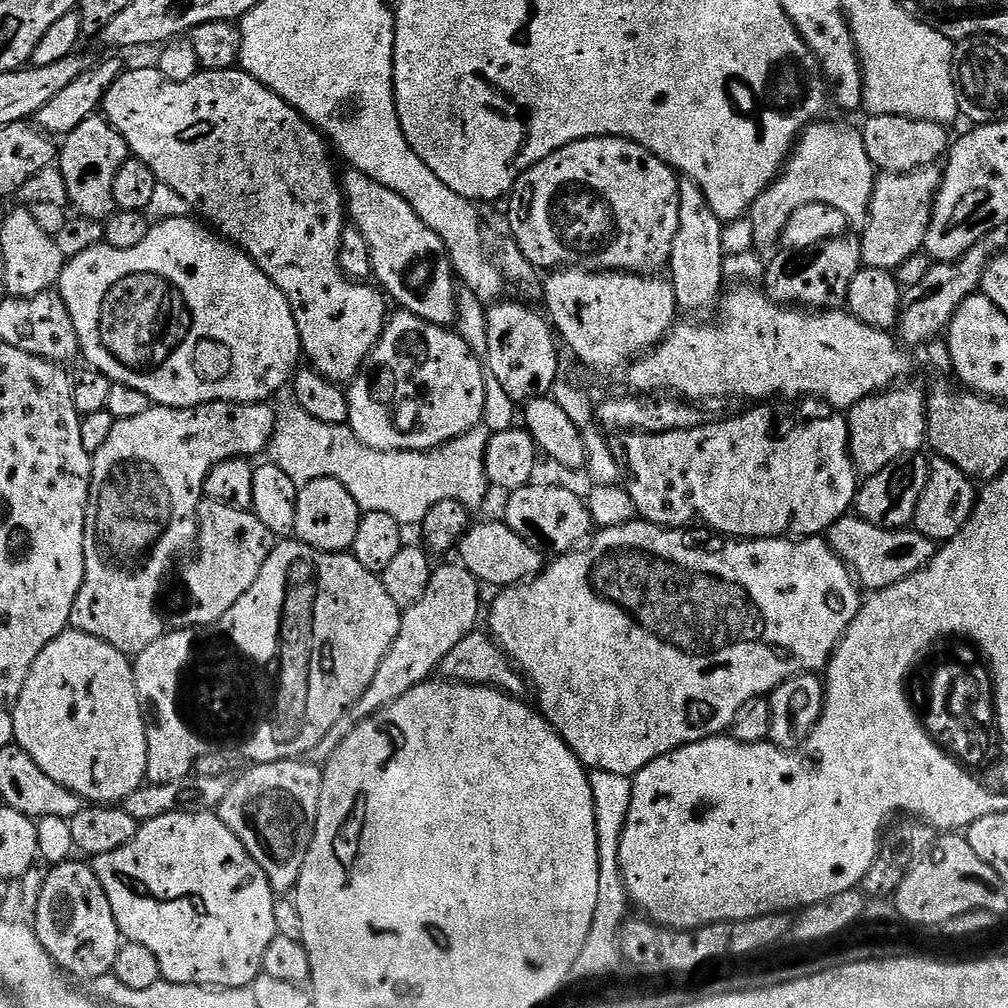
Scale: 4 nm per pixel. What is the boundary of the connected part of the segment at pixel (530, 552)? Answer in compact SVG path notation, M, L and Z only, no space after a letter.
M488 520L485 524L473 523L469 527L468 533L460 539L458 545L459 563L470 570L470 574L474 574L481 585L493 584L496 590L523 584L525 580L535 580L546 567L545 553L530 546L530 542L518 538L518 534L514 534L508 524L496 520Z

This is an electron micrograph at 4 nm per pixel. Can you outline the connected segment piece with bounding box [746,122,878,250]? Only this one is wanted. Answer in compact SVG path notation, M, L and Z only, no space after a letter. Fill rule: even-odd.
M813 122L800 133L785 165L772 185L753 202L746 213L754 226L756 248L775 249L786 230L786 222L794 210L807 204L834 206L846 214L853 229L862 230L868 225L868 211L874 194L878 169L866 154L864 133L852 124L824 124Z

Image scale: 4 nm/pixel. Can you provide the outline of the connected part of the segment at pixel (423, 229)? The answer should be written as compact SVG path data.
M348 170L345 176L343 173L342 191L351 223L358 230L362 230L362 238L366 238L375 283L393 301L396 299L396 304L401 309L409 311L410 314L417 315L431 324L451 325L457 319L458 277L452 271L452 263L442 238L438 238L438 234L434 234L434 230L430 230L430 226L426 226L426 222L422 222L418 214L414 214L410 202L394 194L394 190L386 190L386 186L374 182L374 178L366 174L355 170Z

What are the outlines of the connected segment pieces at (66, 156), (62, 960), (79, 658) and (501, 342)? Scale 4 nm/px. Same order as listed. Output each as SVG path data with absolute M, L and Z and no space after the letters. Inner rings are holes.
M97 114L86 118L82 126L63 137L58 148L58 167L62 178L66 178L69 205L79 215L89 216L92 220L101 222L107 221L114 212L114 174L118 174L118 170L129 156L128 144L122 138L122 134L118 134L118 130L114 130L103 115Z
M76 858L51 865L47 870L36 896L36 913L30 919L30 927L42 944L42 950L69 977L95 982L99 976L109 975L118 958L122 937L102 882L98 882L87 863L79 864Z
M63 632L38 654L11 714L15 743L26 750L58 786L66 786L66 790L78 794L81 800L96 806L112 806L123 802L145 783L146 726L136 693L134 664L129 657L114 650L114 646L85 632Z
M505 298L487 309L489 362L486 368L515 402L548 396L551 388L557 387L558 336L551 323L532 308L535 307L519 299Z

